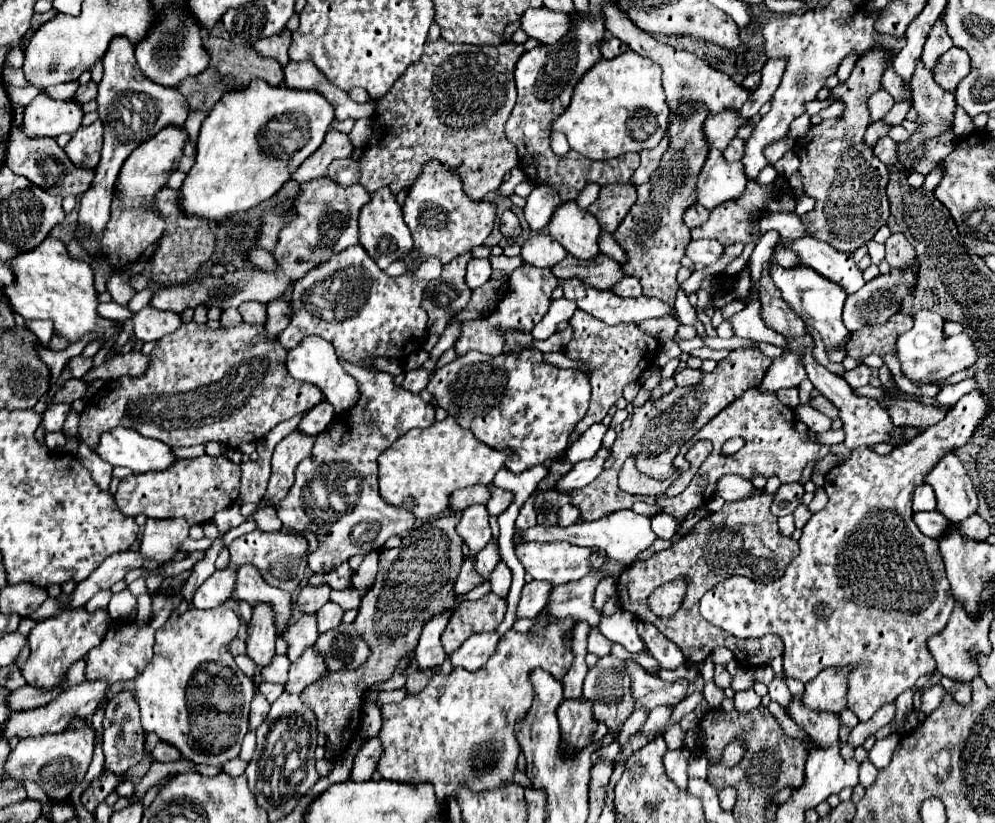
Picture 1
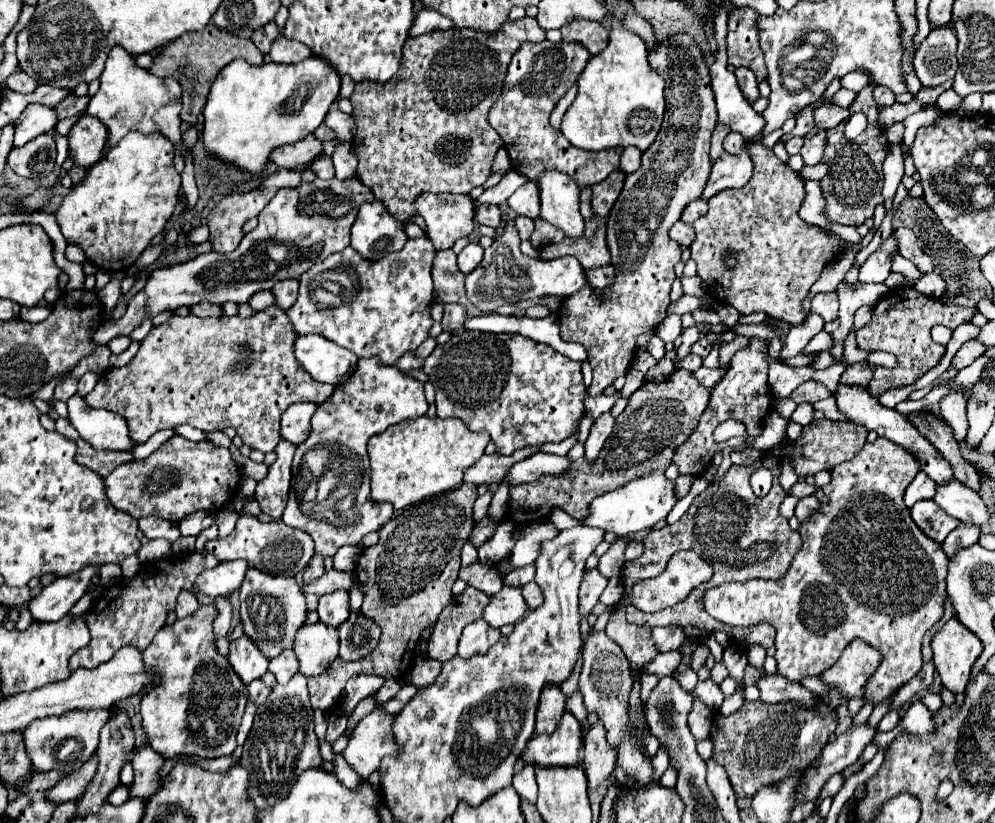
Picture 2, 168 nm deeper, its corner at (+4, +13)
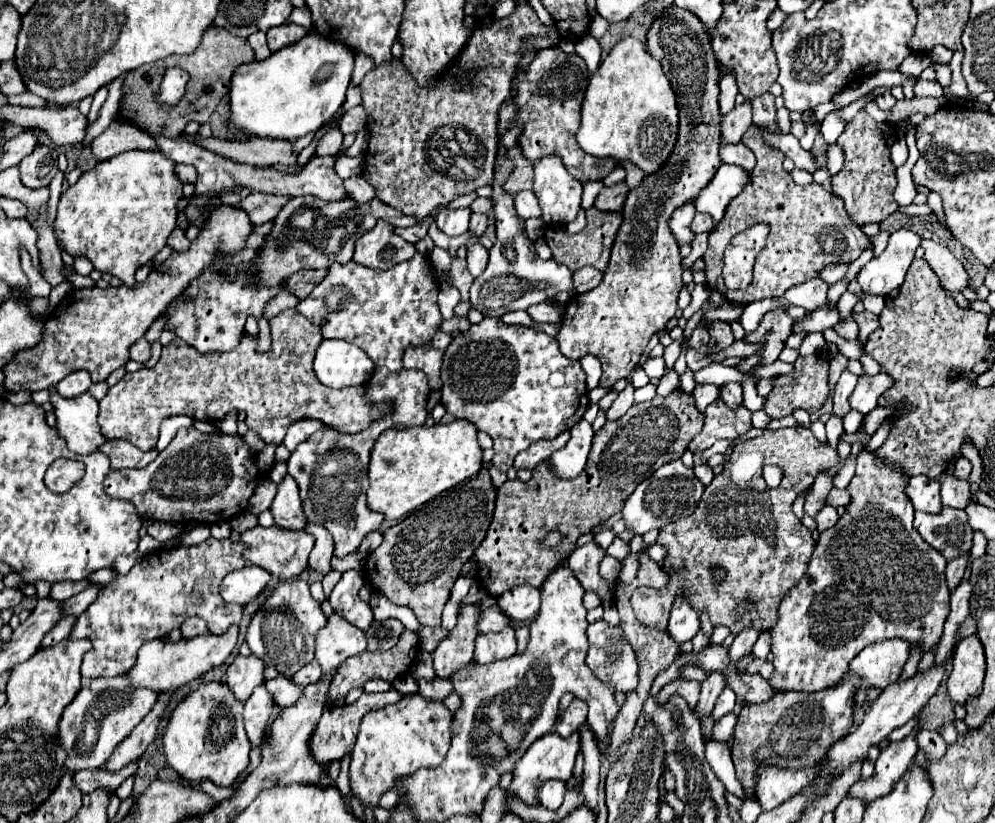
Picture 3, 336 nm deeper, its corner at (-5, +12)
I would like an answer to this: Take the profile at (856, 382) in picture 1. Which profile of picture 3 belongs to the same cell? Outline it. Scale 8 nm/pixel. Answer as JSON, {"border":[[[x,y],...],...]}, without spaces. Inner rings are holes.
{"border":[[[878,373],[878,375],[872,375],[872,377],[866,377],[866,375],[860,377],[856,389],[850,395],[852,409],[858,409],[864,415],[870,413],[876,407],[878,397],[886,389],[890,389],[890,385],[892,385],[892,377],[886,375],[886,373]]]}

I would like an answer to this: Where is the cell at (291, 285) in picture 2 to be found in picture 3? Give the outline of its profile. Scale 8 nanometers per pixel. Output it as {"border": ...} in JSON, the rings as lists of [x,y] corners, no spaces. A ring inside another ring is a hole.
{"border":[[[300,269],[286,281],[286,289],[302,301],[302,297],[310,295],[314,285],[318,285],[322,275],[326,275],[326,269]]]}

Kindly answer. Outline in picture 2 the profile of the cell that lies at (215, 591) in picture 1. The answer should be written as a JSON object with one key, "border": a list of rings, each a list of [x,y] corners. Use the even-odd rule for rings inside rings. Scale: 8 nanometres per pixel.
{"border":[[[247,560],[223,562],[213,570],[205,570],[197,576],[197,588],[207,596],[229,596],[241,588],[245,572],[249,570]]]}

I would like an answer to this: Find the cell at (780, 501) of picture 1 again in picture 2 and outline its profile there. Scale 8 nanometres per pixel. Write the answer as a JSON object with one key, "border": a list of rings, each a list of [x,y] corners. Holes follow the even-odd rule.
{"border":[[[797,482],[795,486],[793,486],[793,496],[797,496],[797,498],[805,498],[805,496],[813,496],[817,492],[817,486],[815,484],[807,484],[807,482]]]}

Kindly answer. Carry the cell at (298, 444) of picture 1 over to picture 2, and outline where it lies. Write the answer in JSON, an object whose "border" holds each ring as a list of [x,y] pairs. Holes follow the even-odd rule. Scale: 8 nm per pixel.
{"border":[[[281,440],[275,452],[277,452],[277,460],[273,466],[269,466],[267,478],[257,484],[255,500],[259,502],[261,512],[269,514],[273,520],[279,520],[287,506],[287,494],[291,484],[291,460],[295,446]]]}

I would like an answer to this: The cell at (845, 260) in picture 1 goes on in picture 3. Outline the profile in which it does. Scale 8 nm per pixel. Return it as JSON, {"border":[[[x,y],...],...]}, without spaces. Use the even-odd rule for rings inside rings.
{"border":[[[848,369],[842,371],[842,375],[840,375],[838,383],[836,383],[836,389],[834,389],[834,409],[832,409],[832,413],[836,413],[836,415],[842,417],[850,409],[848,397],[854,391],[856,381],[858,381],[858,375],[850,373]]]}

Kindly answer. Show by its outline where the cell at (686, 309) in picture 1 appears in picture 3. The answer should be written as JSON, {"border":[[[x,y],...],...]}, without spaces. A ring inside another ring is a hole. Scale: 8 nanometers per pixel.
{"border":[[[818,309],[814,313],[808,313],[806,317],[798,319],[792,325],[794,333],[822,333],[828,327],[834,327],[838,323],[838,311],[836,309]]]}

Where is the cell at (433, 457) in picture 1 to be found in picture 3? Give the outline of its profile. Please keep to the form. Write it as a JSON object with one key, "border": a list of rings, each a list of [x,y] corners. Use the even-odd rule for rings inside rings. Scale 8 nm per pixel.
{"border":[[[454,419],[448,425],[436,423],[432,427],[390,429],[378,437],[370,455],[370,509],[382,513],[388,521],[398,519],[418,505],[430,501],[442,491],[474,477],[482,469],[482,447],[478,443],[478,429],[466,419]]]}

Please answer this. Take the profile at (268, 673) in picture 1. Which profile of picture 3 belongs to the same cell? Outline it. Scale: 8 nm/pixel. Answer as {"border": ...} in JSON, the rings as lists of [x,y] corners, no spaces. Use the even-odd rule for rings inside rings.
{"border":[[[314,659],[312,663],[308,663],[308,665],[304,665],[298,673],[294,673],[292,675],[292,681],[294,681],[294,685],[298,685],[298,687],[304,687],[304,685],[308,685],[308,683],[314,683],[314,681],[318,681],[322,677],[322,671],[320,671],[320,665],[318,665],[318,661]]]}

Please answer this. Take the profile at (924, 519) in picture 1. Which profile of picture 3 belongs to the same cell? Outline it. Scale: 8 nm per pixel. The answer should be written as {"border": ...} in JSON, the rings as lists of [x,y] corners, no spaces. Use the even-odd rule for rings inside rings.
{"border":[[[942,507],[942,511],[934,515],[916,511],[914,527],[948,561],[950,557],[958,557],[958,553],[966,553],[966,549],[972,547],[974,531],[970,529],[968,517],[962,509]]]}

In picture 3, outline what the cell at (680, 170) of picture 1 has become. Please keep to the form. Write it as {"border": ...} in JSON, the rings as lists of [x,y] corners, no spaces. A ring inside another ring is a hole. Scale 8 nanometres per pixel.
{"border":[[[670,7],[668,13],[664,17],[660,17],[660,21],[656,21],[652,25],[652,29],[648,31],[648,41],[646,41],[648,53],[658,59],[662,63],[662,69],[666,73],[666,77],[672,83],[672,89],[676,93],[676,101],[678,101],[678,109],[680,109],[680,123],[678,123],[678,137],[674,143],[674,149],[668,157],[668,161],[654,173],[646,175],[642,179],[642,183],[634,189],[630,189],[628,199],[624,203],[624,211],[622,211],[622,225],[618,229],[614,247],[612,247],[612,257],[610,257],[610,265],[604,271],[604,279],[602,283],[592,289],[586,291],[582,295],[576,295],[570,299],[570,303],[566,305],[564,311],[564,319],[562,319],[562,327],[556,335],[560,351],[569,359],[580,360],[582,355],[596,355],[602,363],[602,379],[600,379],[600,387],[614,387],[614,383],[618,379],[628,377],[628,373],[632,371],[634,365],[640,363],[640,357],[650,341],[650,337],[662,329],[674,315],[676,315],[676,301],[678,301],[678,293],[684,287],[682,281],[682,255],[680,255],[680,247],[678,241],[674,239],[674,235],[670,233],[668,227],[668,219],[672,217],[672,213],[694,201],[698,197],[698,193],[712,181],[714,173],[720,167],[720,107],[718,107],[718,95],[720,95],[720,71],[716,65],[716,57],[710,45],[710,37],[704,29],[704,25],[698,21],[698,17],[694,17],[694,13],[686,11],[686,9],[678,9],[678,7]]]}

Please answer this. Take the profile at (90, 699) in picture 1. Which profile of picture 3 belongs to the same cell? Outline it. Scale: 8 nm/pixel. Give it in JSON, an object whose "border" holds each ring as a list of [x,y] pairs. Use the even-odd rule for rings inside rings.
{"border":[[[238,627],[228,629],[224,635],[206,633],[206,635],[196,635],[192,639],[182,639],[178,643],[162,641],[162,639],[146,641],[138,651],[136,663],[124,675],[128,677],[132,687],[148,687],[156,693],[178,689],[182,685],[188,685],[190,681],[198,679],[206,671],[222,665],[226,661],[226,657],[232,653],[236,639],[238,639]]]}

